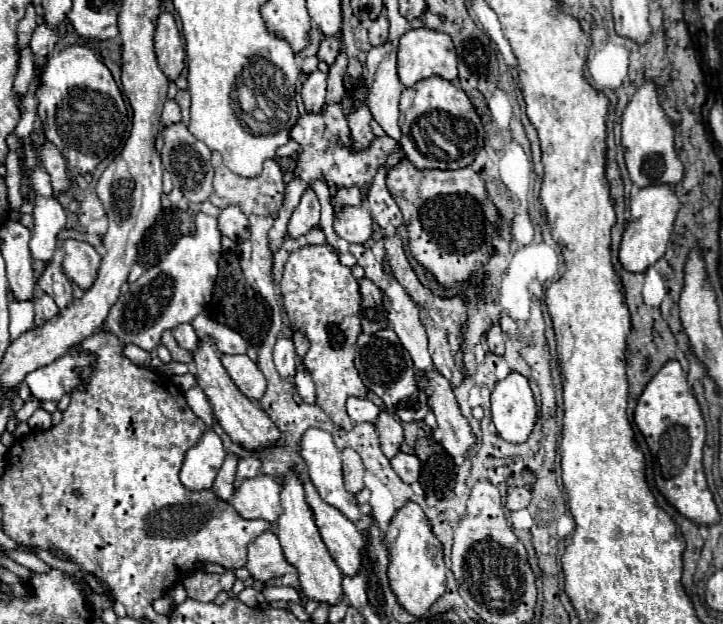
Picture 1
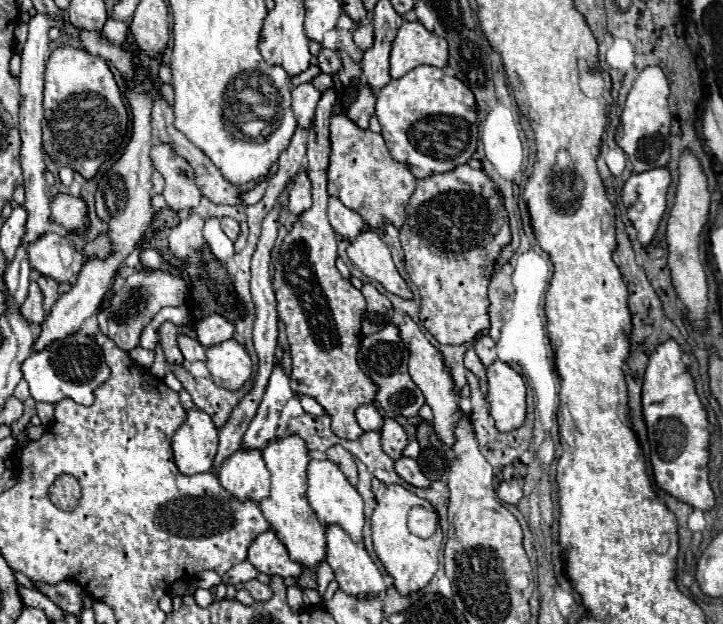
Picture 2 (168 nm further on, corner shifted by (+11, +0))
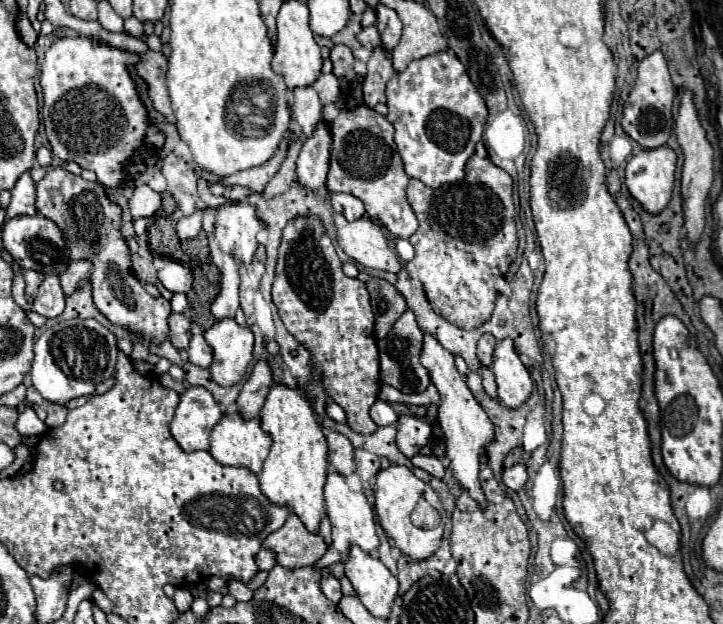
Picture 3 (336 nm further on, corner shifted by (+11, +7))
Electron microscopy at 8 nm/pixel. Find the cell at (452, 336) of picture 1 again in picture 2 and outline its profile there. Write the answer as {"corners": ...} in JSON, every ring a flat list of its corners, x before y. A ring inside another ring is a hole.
{"corners":[[360,232,354,240,350,240,346,254,364,276,380,282,388,292,398,294,400,298,412,298,410,288,392,262,390,248,376,232]]}

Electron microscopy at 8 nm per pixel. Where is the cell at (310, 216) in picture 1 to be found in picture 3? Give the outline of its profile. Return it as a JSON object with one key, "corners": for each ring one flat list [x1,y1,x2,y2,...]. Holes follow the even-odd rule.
{"corners":[[320,123,314,135,304,141,296,161,296,177,298,177,296,181,304,189,318,193,320,187,326,183,330,145,332,145,332,137,330,131,324,129,324,123]]}

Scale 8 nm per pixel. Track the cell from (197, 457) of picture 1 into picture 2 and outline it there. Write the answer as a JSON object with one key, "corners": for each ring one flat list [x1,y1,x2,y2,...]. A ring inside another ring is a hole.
{"corners":[[198,408,186,412,186,420,174,432,172,450,182,474,208,472,218,448,218,428,212,418]]}

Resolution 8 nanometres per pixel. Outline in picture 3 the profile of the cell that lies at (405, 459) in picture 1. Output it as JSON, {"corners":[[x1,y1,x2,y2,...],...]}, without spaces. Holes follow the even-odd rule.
{"corners":[[414,455,414,457,412,457,412,465,424,469,426,473,430,473,430,475,434,475,434,477,438,477,438,479,444,477,444,463,442,463,440,459,436,459,436,457]]}

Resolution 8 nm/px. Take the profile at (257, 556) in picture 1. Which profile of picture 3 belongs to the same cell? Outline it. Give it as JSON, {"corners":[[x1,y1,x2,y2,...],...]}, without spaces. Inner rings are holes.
{"corners":[[290,515,278,531,270,533,262,541,262,547,276,553,276,563,286,569,308,567,328,549,320,535,312,535,304,529,304,525,300,525,296,515]]}

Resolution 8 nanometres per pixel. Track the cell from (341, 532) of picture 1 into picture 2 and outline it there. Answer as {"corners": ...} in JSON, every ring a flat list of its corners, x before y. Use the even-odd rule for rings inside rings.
{"corners":[[328,526,326,528,326,538,328,538,328,564,334,570,336,582,340,584,340,590,356,596,356,598,374,598,380,596,386,590,382,572,378,570,378,566,372,562,372,558,368,556,364,544,354,544,350,540,350,536,340,528,340,526]]}

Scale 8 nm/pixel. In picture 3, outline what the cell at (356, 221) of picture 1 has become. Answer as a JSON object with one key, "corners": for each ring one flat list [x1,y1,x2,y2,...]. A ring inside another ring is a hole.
{"corners":[[330,193,330,203,332,203,332,209,336,213,344,215,348,221,356,221,356,219,364,217,364,213,366,213,362,201,348,193]]}

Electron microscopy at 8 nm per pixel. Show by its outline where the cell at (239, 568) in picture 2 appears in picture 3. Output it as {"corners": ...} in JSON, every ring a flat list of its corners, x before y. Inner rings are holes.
{"corners":[[260,549,258,551,258,555,254,557,254,561,256,561,256,565,258,565,258,569,262,571,270,571,274,565,276,565,276,559,274,559,274,553,272,551,268,551,268,549]]}

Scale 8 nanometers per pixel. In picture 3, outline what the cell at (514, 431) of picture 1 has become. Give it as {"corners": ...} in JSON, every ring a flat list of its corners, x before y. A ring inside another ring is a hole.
{"corners":[[502,339,494,349,492,371,496,375,498,385,498,399,508,409,518,409,524,405,534,389,534,381,528,369,516,355,512,339]]}

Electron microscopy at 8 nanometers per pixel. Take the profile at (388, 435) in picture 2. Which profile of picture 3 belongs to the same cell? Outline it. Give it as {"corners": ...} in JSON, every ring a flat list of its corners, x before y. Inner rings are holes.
{"corners":[[400,415,396,427,398,427,396,445,406,457,414,457,418,449,428,443,428,437,432,433,430,425,414,415]]}

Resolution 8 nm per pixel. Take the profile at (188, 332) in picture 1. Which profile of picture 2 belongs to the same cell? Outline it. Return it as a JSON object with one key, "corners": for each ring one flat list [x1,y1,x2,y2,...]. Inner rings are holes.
{"corners":[[182,334,178,344,180,344,180,350,184,354,184,360,188,360,188,362,196,362,196,360,204,362,206,360,206,350,204,350,204,346,198,340]]}

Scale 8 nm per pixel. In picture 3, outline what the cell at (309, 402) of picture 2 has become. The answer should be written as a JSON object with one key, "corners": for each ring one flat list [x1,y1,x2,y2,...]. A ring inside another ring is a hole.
{"corners":[[328,401,328,403,326,403,326,415,328,415,330,419,338,421,338,423,346,423,346,413,344,413,344,409,342,409,340,405,336,405,334,401]]}

